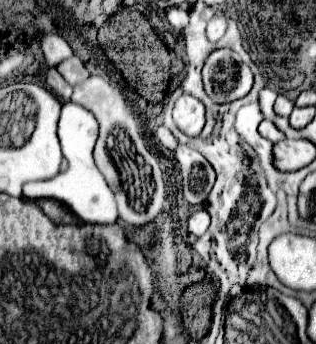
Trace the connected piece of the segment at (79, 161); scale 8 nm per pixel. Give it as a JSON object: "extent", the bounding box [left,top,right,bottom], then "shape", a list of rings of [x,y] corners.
{"extent":[23,103,117,223],"shape":[[[63,103],[61,119],[59,119],[59,143],[63,157],[69,161],[69,179],[71,181],[53,181],[53,187],[43,187],[43,181],[37,183],[25,183],[23,195],[27,199],[53,199],[63,205],[67,205],[83,223],[115,223],[117,221],[117,205],[113,191],[105,183],[99,169],[93,165],[93,145],[97,141],[97,121],[95,117],[77,103]]]}

